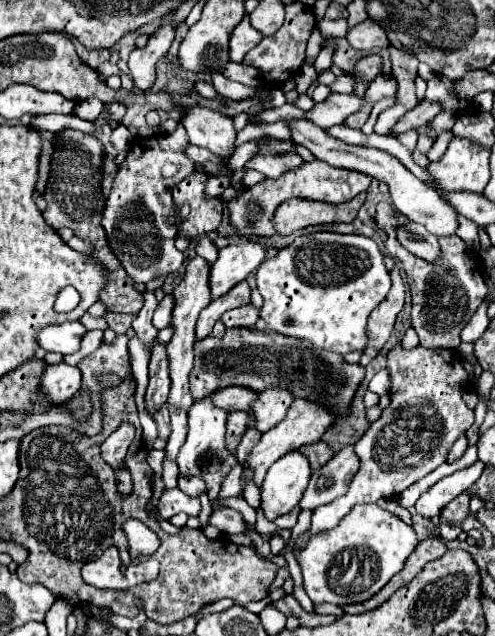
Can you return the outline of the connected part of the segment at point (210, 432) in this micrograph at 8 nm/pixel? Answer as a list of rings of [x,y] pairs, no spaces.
[[[197,400],[187,412],[187,438],[177,454],[179,476],[201,476],[209,484],[209,498],[215,500],[223,478],[237,462],[237,458],[225,450],[225,420],[227,412],[213,406],[211,400]]]

